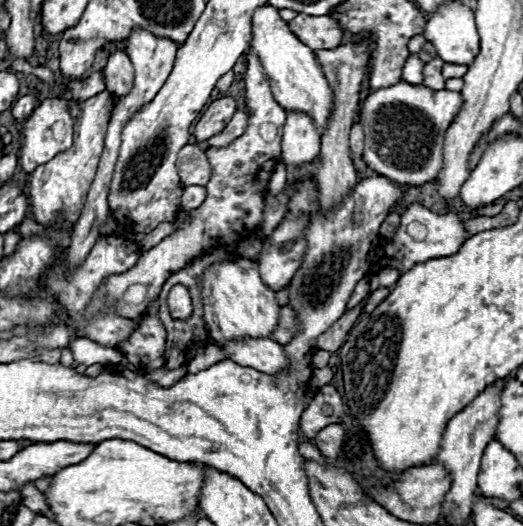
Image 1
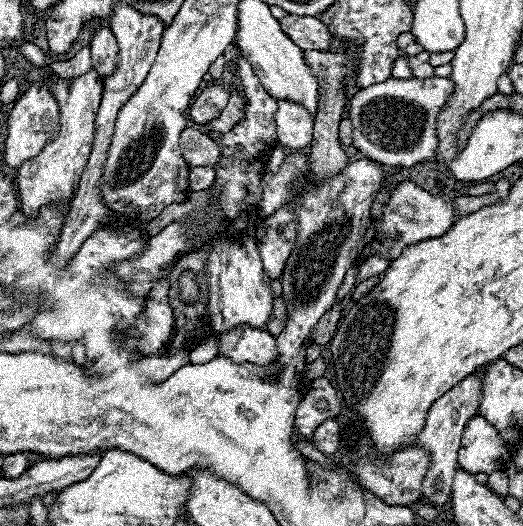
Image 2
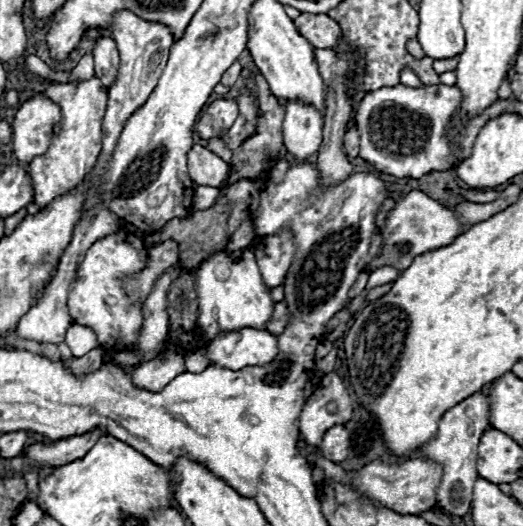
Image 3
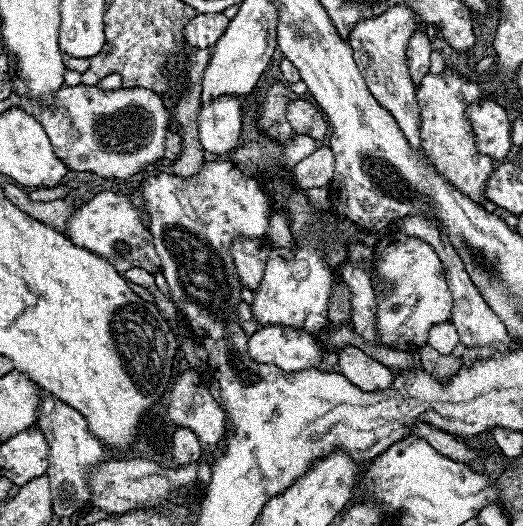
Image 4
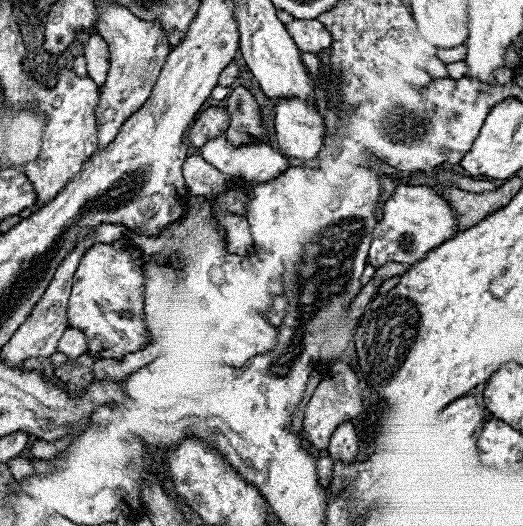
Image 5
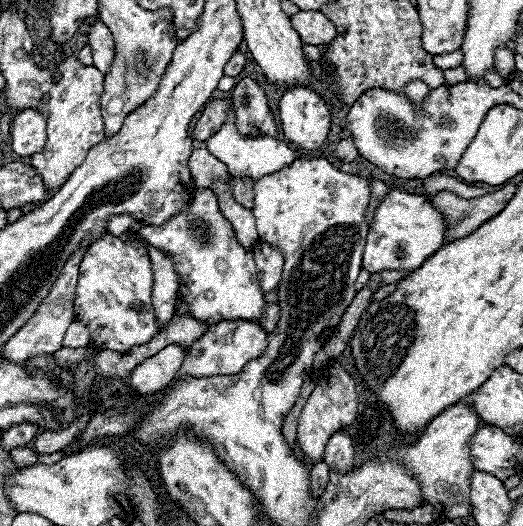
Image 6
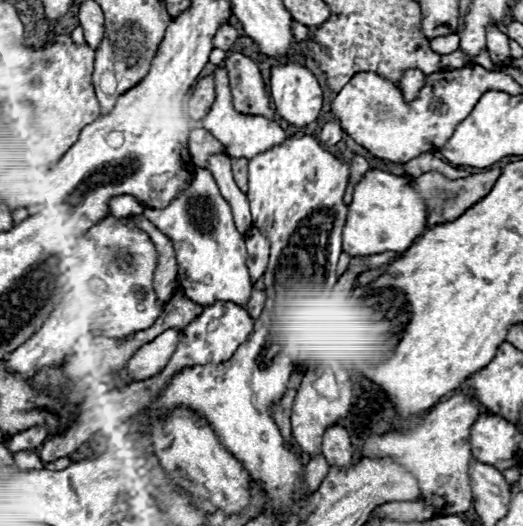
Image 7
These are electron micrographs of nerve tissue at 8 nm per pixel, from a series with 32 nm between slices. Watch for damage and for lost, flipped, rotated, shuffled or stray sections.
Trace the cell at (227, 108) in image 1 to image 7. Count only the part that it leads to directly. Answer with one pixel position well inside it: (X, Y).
(204, 94)

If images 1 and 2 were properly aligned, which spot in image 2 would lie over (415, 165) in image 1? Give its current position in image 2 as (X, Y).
(407, 147)

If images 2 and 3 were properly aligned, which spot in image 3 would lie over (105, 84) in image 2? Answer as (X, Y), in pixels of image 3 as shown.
(110, 94)

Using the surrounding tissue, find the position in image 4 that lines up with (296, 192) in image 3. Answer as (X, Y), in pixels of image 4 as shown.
(226, 192)

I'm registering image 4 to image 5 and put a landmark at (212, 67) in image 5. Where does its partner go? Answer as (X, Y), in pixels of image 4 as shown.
(304, 60)

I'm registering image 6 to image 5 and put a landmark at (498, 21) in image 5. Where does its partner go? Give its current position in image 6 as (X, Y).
(493, 28)

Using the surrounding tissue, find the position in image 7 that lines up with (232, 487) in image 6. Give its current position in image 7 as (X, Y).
(231, 476)

